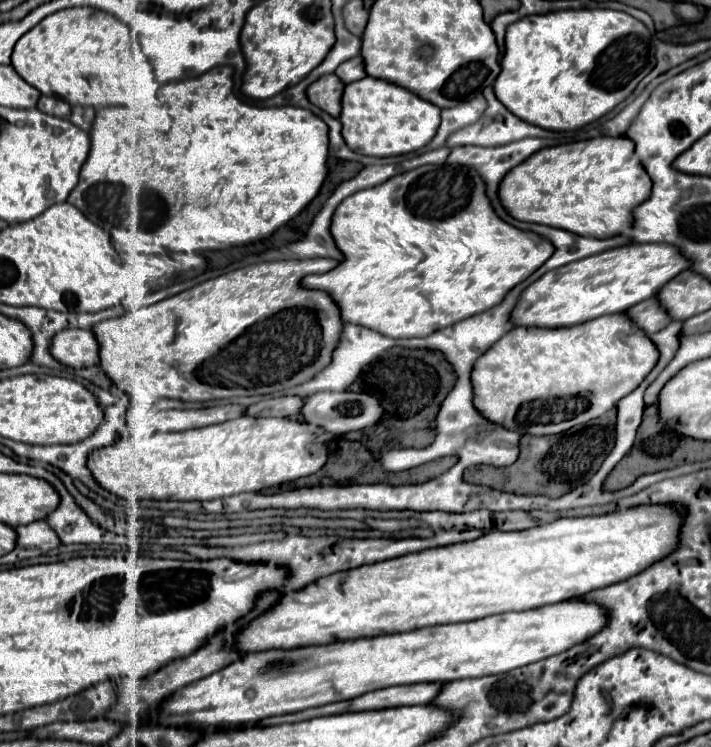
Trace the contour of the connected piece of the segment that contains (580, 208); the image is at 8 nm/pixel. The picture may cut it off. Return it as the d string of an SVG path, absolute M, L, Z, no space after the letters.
M599 136L581 142L569 142L559 146L543 148L523 160L519 166L511 168L511 174L501 180L499 198L503 208L521 222L547 224L553 228L563 228L591 238L611 238L623 234L631 224L631 212L639 202L647 200L651 194L651 180L637 160L635 146L627 136L609 138Z

